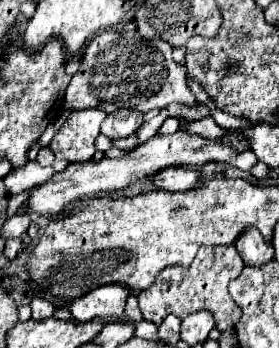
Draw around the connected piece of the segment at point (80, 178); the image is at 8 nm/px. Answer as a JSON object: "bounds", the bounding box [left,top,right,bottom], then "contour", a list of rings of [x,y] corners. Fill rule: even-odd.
{"bounds":[20,130,258,216],"contour":[[[178,130],[176,134],[170,136],[152,136],[150,140],[146,140],[144,144],[140,144],[136,150],[132,150],[130,154],[110,160],[110,158],[102,158],[100,162],[82,162],[82,164],[68,164],[66,170],[56,172],[50,180],[46,180],[40,186],[34,186],[28,190],[28,200],[20,206],[20,212],[26,214],[42,214],[42,216],[56,216],[62,214],[66,210],[66,206],[74,204],[76,200],[86,198],[96,198],[120,188],[130,186],[132,182],[150,176],[162,168],[168,166],[200,166],[204,162],[228,162],[236,168],[242,168],[246,172],[255,166],[258,158],[252,150],[244,150],[242,154],[218,144],[218,140],[206,140],[202,136],[196,134],[186,134],[182,130]]]}

